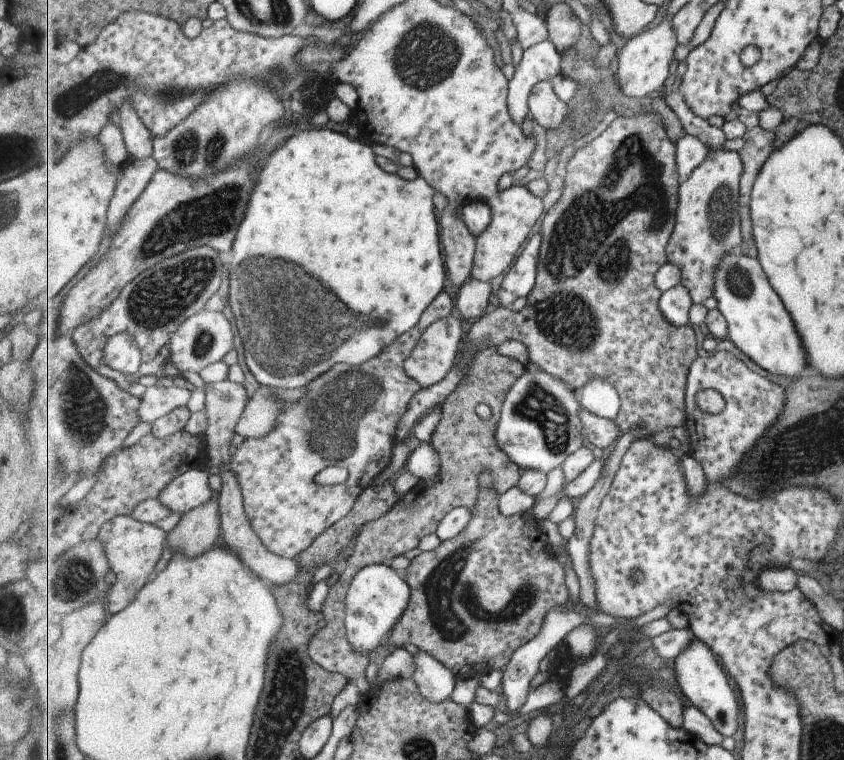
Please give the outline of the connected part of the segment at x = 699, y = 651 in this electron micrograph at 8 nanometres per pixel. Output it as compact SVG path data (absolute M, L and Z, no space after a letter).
M695 635L692 643L688 644L681 654L674 660L676 682L683 694L690 700L693 706L700 708L715 725L715 728L723 736L735 736L739 730L739 702L735 698L735 692L729 684L726 670L717 662L717 655L712 648Z

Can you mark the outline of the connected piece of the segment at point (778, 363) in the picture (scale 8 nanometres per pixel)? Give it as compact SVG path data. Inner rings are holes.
M739 250L729 251L724 254L715 271L714 298L717 300L717 308L723 313L729 327L729 339L753 358L755 364L761 366L765 372L775 373L781 376L794 376L797 380L803 378L805 370L805 348L801 342L797 327L793 324L781 296L773 290L765 269L761 266L758 257L752 258L742 254Z

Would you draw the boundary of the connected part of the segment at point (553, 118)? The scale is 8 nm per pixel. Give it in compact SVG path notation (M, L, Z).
M541 81L531 89L530 114L545 130L557 130L565 122L569 112L568 103L562 101L552 81Z

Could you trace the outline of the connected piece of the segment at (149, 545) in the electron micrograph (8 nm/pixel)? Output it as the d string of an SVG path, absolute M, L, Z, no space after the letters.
M119 514L113 520L105 521L96 539L103 544L109 569L115 574L115 582L107 594L108 610L114 615L131 605L140 590L155 576L157 564L168 544L168 532L153 523L141 522L132 515Z

